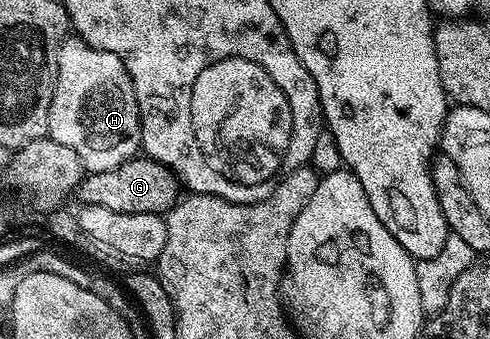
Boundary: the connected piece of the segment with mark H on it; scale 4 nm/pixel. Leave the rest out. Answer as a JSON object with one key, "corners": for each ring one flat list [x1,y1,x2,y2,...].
{"corners":[[74,35,64,40,57,55,57,83,49,107,47,136,57,143,65,143,65,147,73,147,88,174,117,168,140,152,137,95,129,71,125,71,125,63,121,63,117,55,101,51]]}

